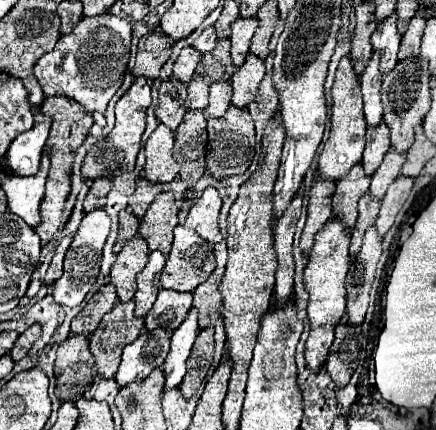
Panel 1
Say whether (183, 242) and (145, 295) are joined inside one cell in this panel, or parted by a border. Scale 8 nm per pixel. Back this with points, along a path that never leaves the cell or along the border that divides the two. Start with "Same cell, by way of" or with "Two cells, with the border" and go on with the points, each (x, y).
Two cells, with the border (162, 288), (160, 286), (160, 278), (162, 275), (162, 270), (166, 265), (166, 256)

